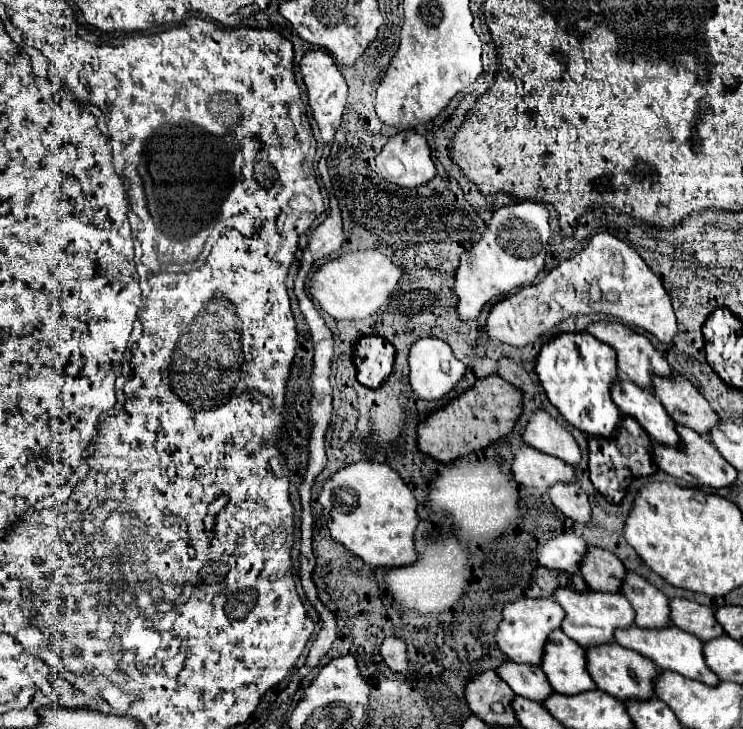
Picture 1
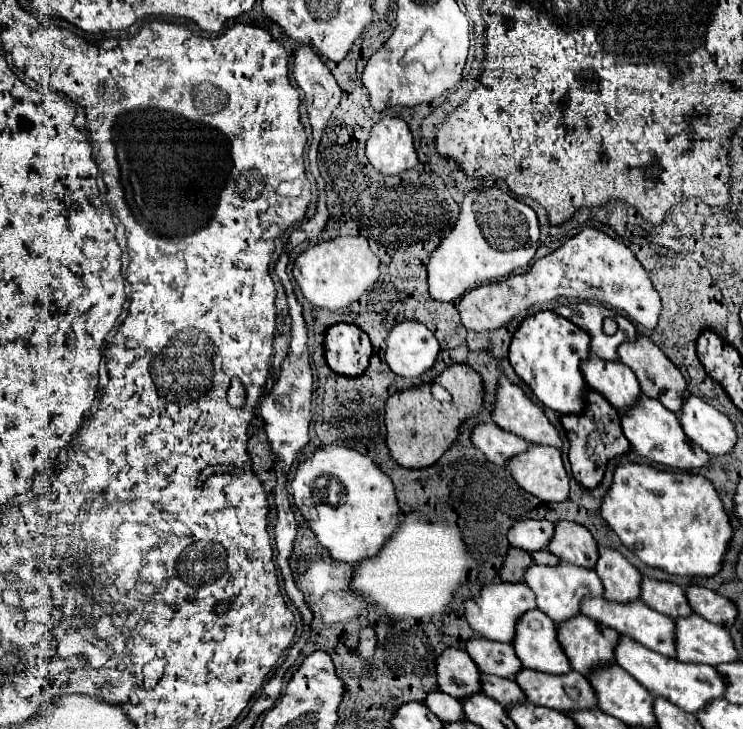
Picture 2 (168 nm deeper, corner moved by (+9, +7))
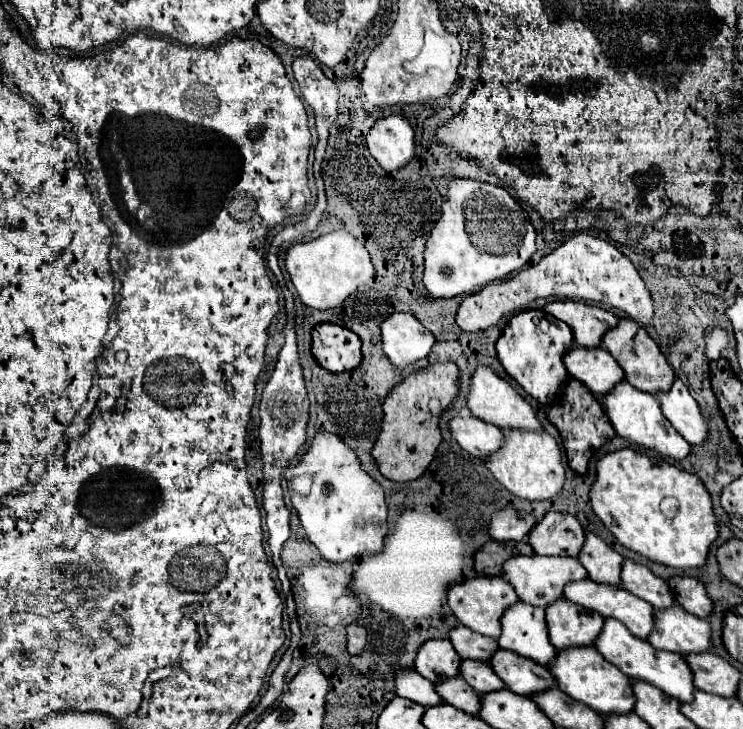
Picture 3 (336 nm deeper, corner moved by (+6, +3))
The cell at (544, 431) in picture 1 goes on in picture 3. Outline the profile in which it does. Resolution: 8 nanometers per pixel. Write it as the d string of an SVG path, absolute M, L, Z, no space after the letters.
M477 367L475 373L471 375L467 407L475 417L479 417L487 423L493 423L501 429L507 429L509 425L517 425L517 429L537 429L537 427L541 429L541 423L537 421L533 407L505 379L495 375L489 367Z

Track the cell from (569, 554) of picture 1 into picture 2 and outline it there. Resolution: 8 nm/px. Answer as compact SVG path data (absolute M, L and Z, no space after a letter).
M526 519L522 523L516 523L510 533L508 533L508 541L512 547L520 547L528 553L534 551L546 551L552 535L554 535L556 523L552 521L534 521L534 519Z

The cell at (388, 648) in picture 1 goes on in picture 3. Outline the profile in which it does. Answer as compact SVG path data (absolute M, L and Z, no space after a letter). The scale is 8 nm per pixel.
M347 625L347 651L349 655L359 655L365 647L367 631L361 625Z

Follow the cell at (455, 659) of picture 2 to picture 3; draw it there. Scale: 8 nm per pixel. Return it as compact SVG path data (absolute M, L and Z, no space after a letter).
M429 639L415 655L415 669L429 681L435 681L437 677L457 677L459 663L461 657L457 657L449 639Z

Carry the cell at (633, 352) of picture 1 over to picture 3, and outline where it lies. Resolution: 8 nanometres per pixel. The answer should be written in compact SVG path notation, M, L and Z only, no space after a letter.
M553 301L545 303L543 311L553 315L555 319L569 325L573 331L573 339L581 347L599 347L601 333L605 329L617 325L617 317L611 311L599 309L595 305L577 303L577 301Z

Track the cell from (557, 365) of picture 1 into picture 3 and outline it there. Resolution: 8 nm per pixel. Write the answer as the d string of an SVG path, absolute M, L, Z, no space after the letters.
M541 309L521 311L513 315L503 329L501 337L495 343L499 363L503 369L537 401L549 405L557 399L555 393L561 391L561 385L567 379L565 365L561 363L561 357L565 355L567 347L573 345L573 335L569 333L569 327L555 317L549 317Z

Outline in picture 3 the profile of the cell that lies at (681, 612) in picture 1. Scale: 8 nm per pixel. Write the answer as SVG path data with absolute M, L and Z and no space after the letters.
M623 559L621 565L621 587L631 591L633 595L645 599L653 605L653 609L671 607L675 605L673 593L669 593L669 587L663 579L651 573L649 567L635 563L631 559Z

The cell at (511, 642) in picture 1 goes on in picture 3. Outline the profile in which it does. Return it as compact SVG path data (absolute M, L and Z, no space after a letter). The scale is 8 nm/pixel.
M481 575L481 577L465 579L461 583L449 585L449 591L447 591L447 605L451 607L455 617L459 617L459 623L495 641L501 633L501 625L499 625L501 611L505 611L505 607L513 605L515 601L519 601L519 597L517 593L513 593L513 587L505 581L503 575Z

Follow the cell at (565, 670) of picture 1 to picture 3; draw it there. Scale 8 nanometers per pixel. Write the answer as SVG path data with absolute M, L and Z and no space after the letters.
M517 601L503 611L499 621L499 647L533 657L533 661L541 661L541 665L547 665L555 657L557 649L553 649L551 641L547 639L545 611L541 607Z

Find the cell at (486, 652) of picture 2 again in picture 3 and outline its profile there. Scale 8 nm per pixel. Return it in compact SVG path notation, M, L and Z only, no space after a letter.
M461 623L449 631L449 641L453 643L461 659L477 659L487 663L493 655L493 649L497 649L497 641L479 635Z

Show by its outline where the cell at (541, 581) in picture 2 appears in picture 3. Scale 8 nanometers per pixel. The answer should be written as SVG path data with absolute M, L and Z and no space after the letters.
M513 555L509 561L503 563L503 575L505 579L511 583L511 587L515 589L517 597L525 603L531 605L549 605L549 601L555 601L561 595L561 589L565 587L565 583L569 581L579 581L579 579L587 579L585 569L581 569L581 563L573 557L539 557L539 555Z

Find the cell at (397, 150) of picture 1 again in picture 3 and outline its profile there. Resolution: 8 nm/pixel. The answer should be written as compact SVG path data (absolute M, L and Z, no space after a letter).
M389 115L371 127L367 147L385 171L395 171L415 157L413 129L405 117Z

